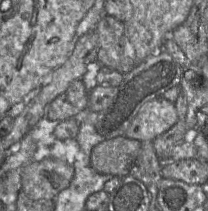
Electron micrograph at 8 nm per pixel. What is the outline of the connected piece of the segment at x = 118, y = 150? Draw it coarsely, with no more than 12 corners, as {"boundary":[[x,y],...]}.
{"boundary":[[118,136],[94,146],[91,165],[115,177],[131,173],[144,142]]}

